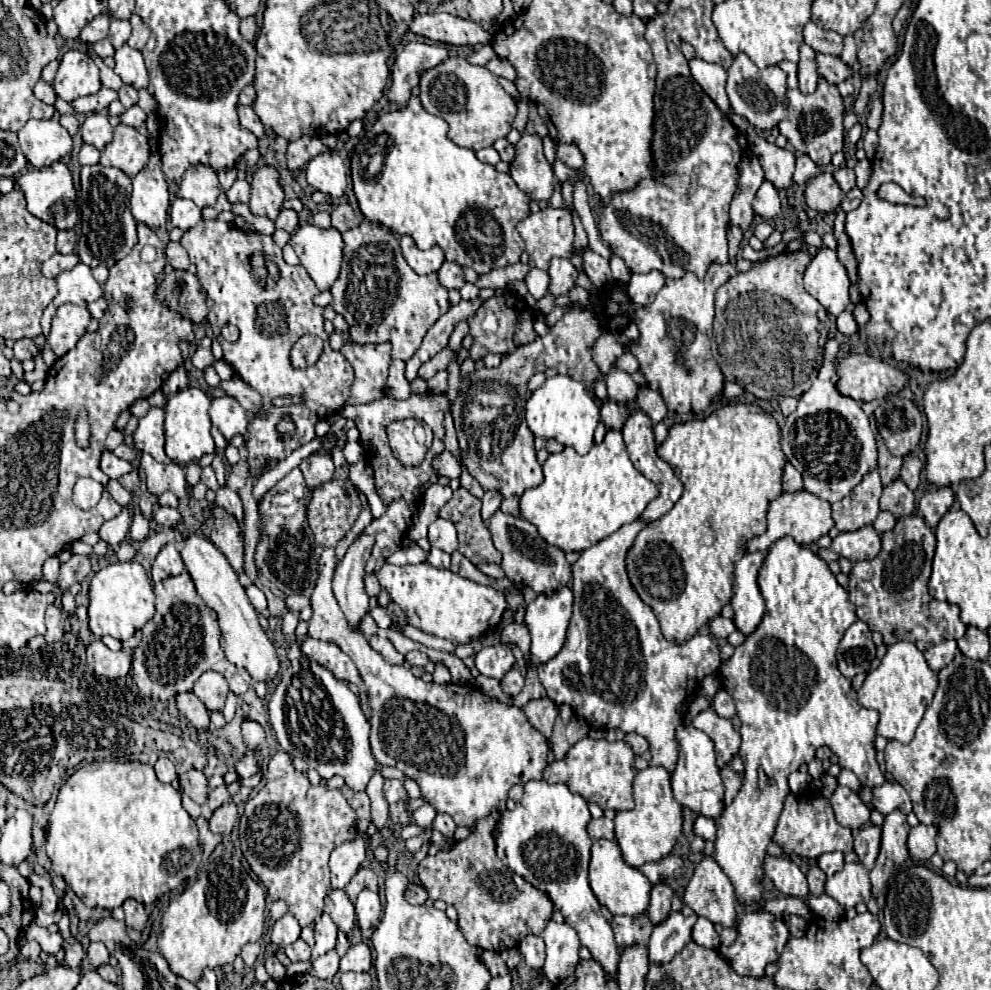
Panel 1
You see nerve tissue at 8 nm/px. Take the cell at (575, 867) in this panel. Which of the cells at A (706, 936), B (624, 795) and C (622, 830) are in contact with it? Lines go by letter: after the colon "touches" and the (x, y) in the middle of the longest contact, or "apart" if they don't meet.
A: apart
B: touches (568, 788)
C: apart

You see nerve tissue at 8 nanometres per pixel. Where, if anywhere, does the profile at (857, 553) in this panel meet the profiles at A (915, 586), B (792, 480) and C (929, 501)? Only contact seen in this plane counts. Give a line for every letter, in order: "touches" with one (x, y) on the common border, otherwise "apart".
A: touches (875, 555)
B: apart
C: apart

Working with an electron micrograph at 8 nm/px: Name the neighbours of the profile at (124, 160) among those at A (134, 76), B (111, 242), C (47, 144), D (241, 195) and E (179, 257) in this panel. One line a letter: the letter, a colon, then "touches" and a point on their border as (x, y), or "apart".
A: apart
B: touches (118, 169)
C: apart
D: apart
E: apart

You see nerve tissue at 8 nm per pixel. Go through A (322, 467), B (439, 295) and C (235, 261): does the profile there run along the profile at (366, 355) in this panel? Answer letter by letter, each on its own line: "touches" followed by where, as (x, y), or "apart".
A: apart
B: touches (374, 343)
C: touches (353, 373)

